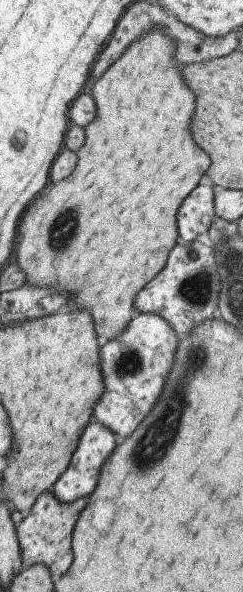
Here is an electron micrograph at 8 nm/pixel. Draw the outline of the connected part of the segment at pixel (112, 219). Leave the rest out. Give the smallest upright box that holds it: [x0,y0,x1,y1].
[16,29,209,347]

